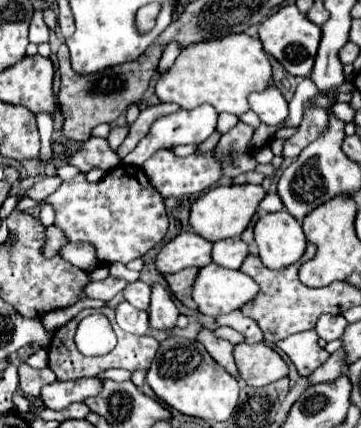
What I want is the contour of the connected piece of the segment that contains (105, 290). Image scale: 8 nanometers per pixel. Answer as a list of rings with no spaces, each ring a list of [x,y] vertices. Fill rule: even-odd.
[[[89,283],[85,287],[87,297],[91,299],[111,299],[115,297],[123,287],[121,285],[103,285],[103,283]]]

